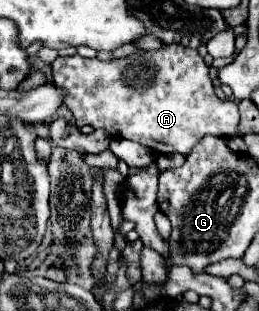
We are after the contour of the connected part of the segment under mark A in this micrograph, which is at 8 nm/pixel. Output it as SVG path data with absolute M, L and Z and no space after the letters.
M166 45L160 51L142 51L138 55L130 55L124 59L100 61L100 59L84 59L80 55L58 57L52 63L54 83L58 87L66 87L66 107L76 115L78 127L92 125L94 129L102 127L112 137L122 137L128 141L136 141L156 155L180 153L188 155L202 139L202 135L218 135L230 137L238 127L238 105L230 101L220 101L214 95L214 87L210 81L210 69L196 49L186 49L182 45Z

